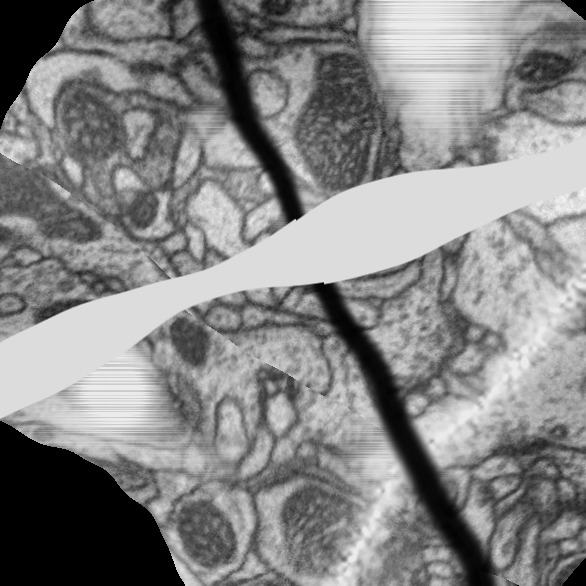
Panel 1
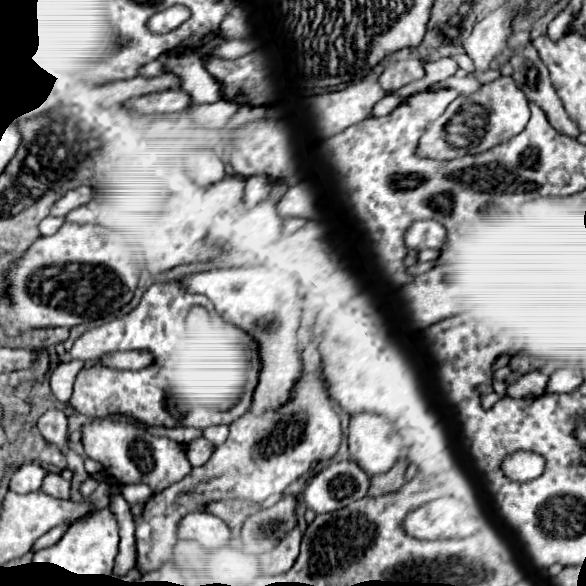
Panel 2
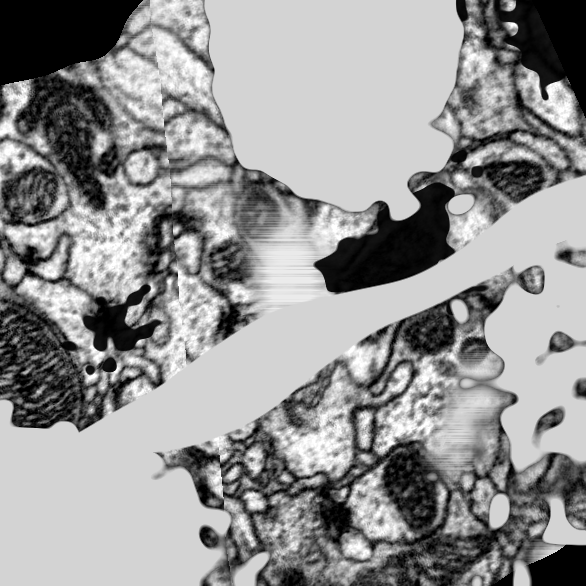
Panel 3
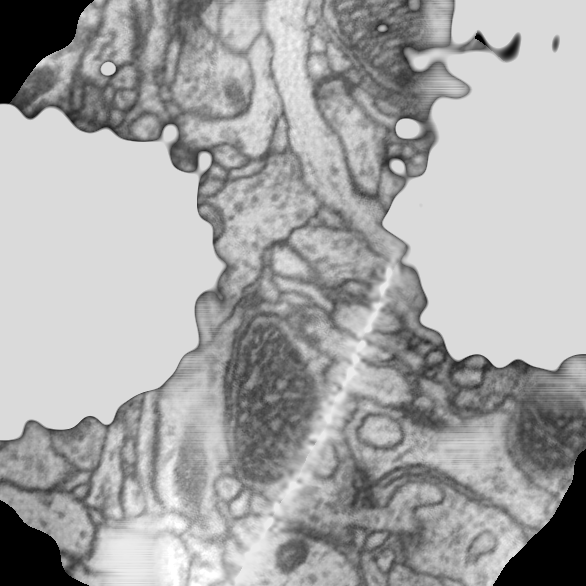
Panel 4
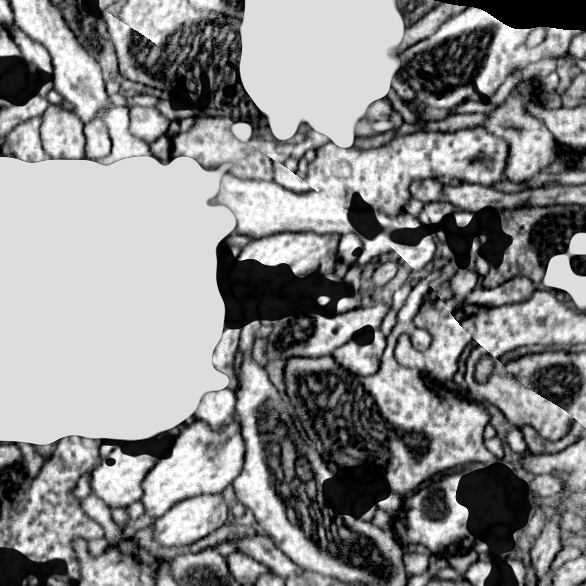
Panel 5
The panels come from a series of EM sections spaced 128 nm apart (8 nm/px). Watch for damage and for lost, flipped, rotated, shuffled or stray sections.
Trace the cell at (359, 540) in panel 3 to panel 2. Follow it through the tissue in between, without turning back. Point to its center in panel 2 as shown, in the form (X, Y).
(49, 226)

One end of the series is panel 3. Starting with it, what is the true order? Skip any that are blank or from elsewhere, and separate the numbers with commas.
3, 2, 5, 4, 1

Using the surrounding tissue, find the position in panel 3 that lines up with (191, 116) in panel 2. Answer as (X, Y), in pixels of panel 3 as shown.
(230, 479)

